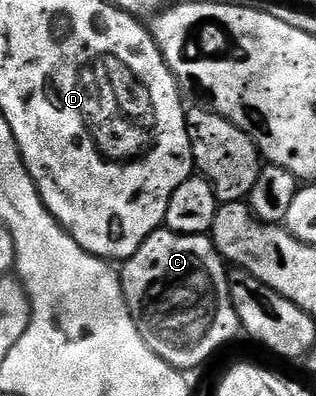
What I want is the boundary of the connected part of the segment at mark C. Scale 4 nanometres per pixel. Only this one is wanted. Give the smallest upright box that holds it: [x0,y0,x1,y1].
[119,227,241,371]

